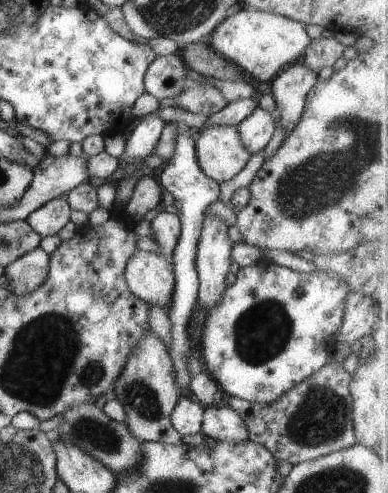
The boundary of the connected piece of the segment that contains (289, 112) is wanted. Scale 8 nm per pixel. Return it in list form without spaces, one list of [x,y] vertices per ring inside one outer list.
[[[301,59],[285,66],[271,80],[270,92],[279,109],[279,125],[288,134],[303,112],[306,94],[319,80],[315,71],[301,63]]]

